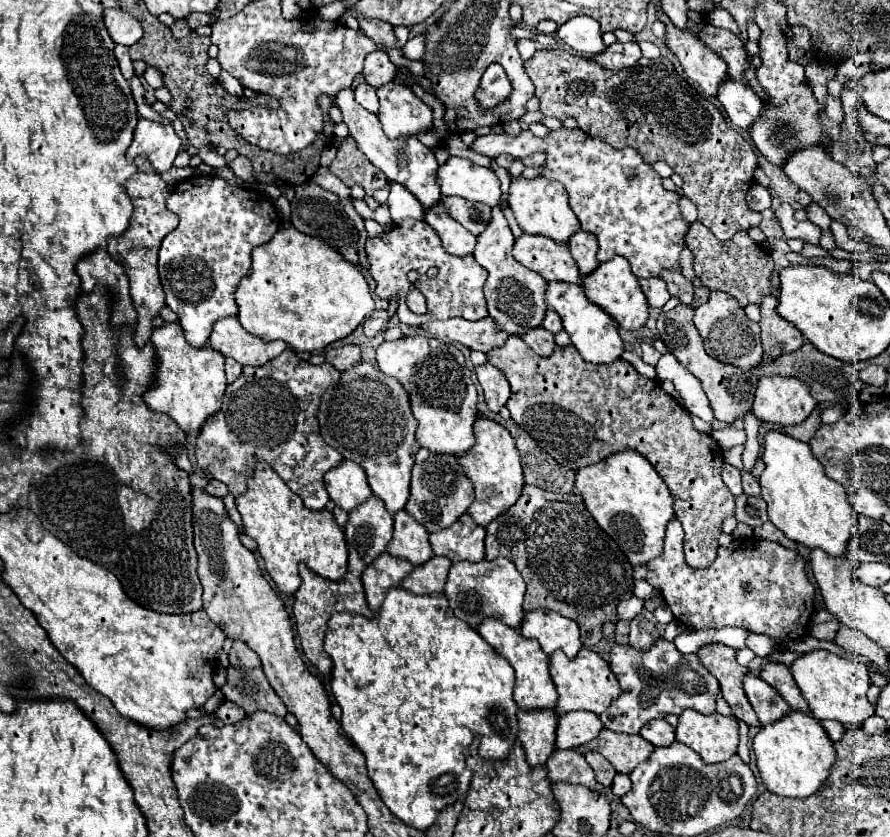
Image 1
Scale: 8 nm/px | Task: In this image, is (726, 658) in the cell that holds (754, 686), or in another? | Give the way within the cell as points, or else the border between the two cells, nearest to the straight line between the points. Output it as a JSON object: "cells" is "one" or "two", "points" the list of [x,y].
{"cells":"two","points":[[749,672],[743,680],[744,691],[754,711],[758,714],[761,725]]}

